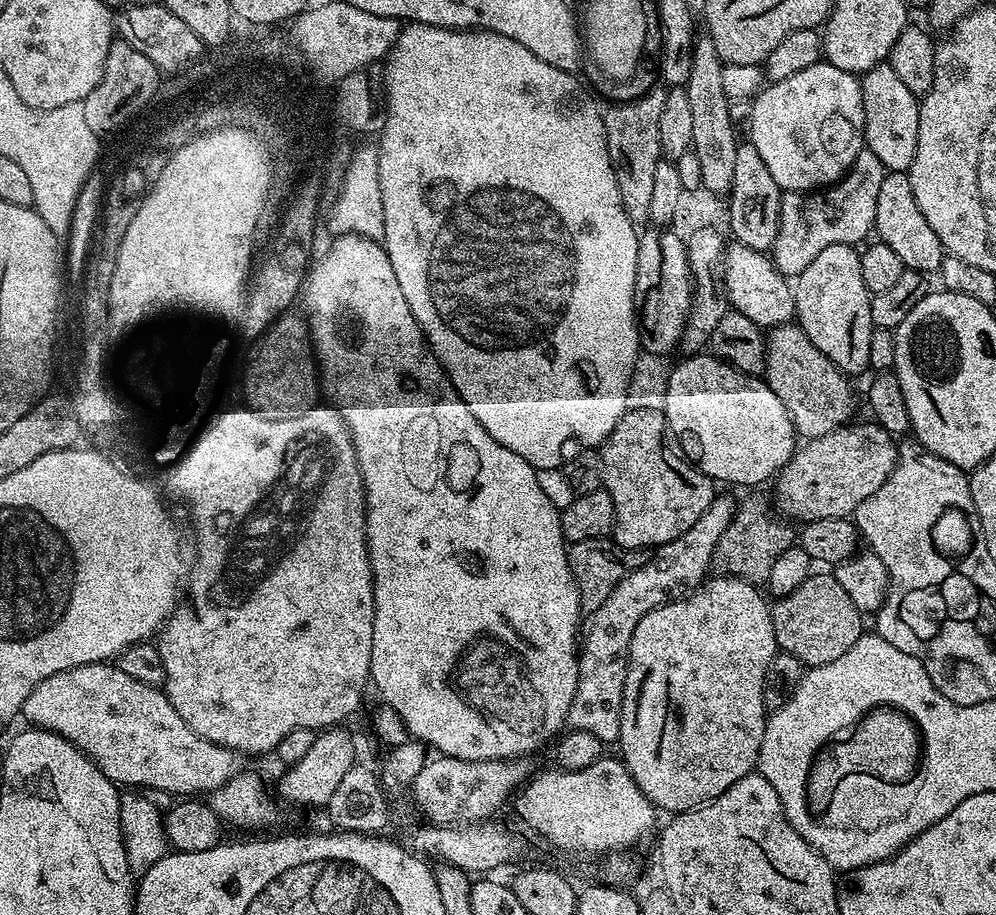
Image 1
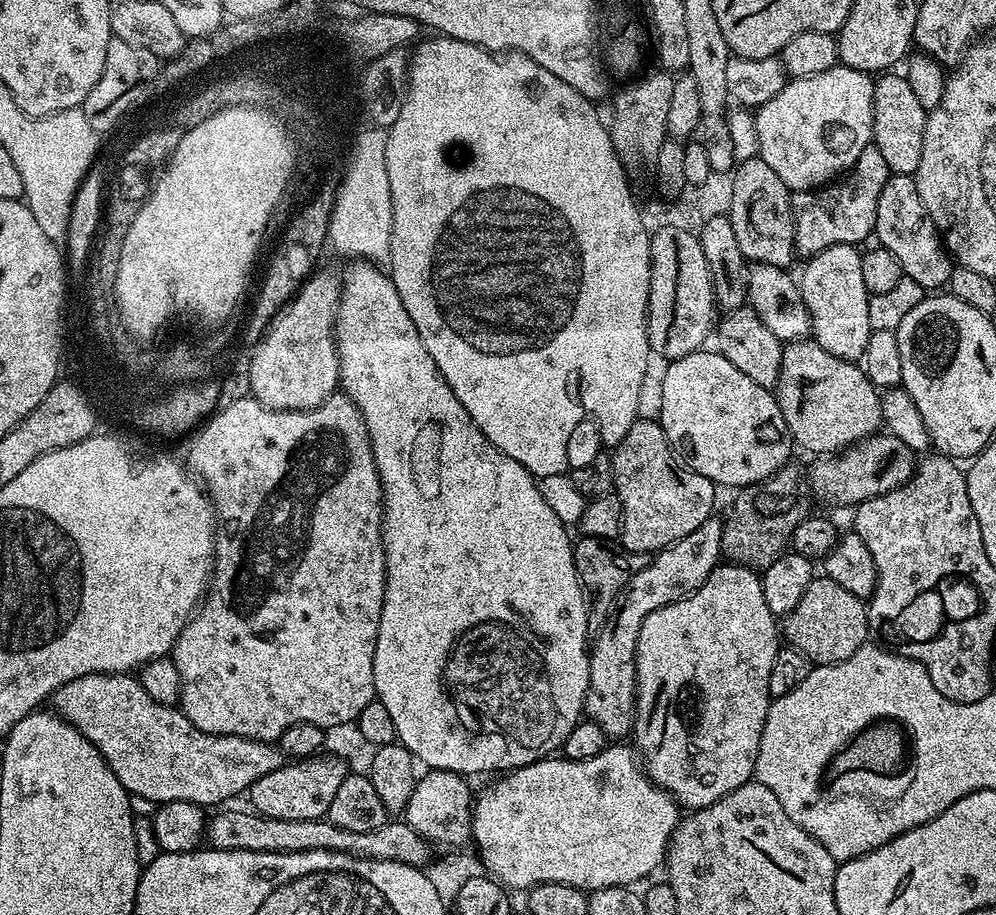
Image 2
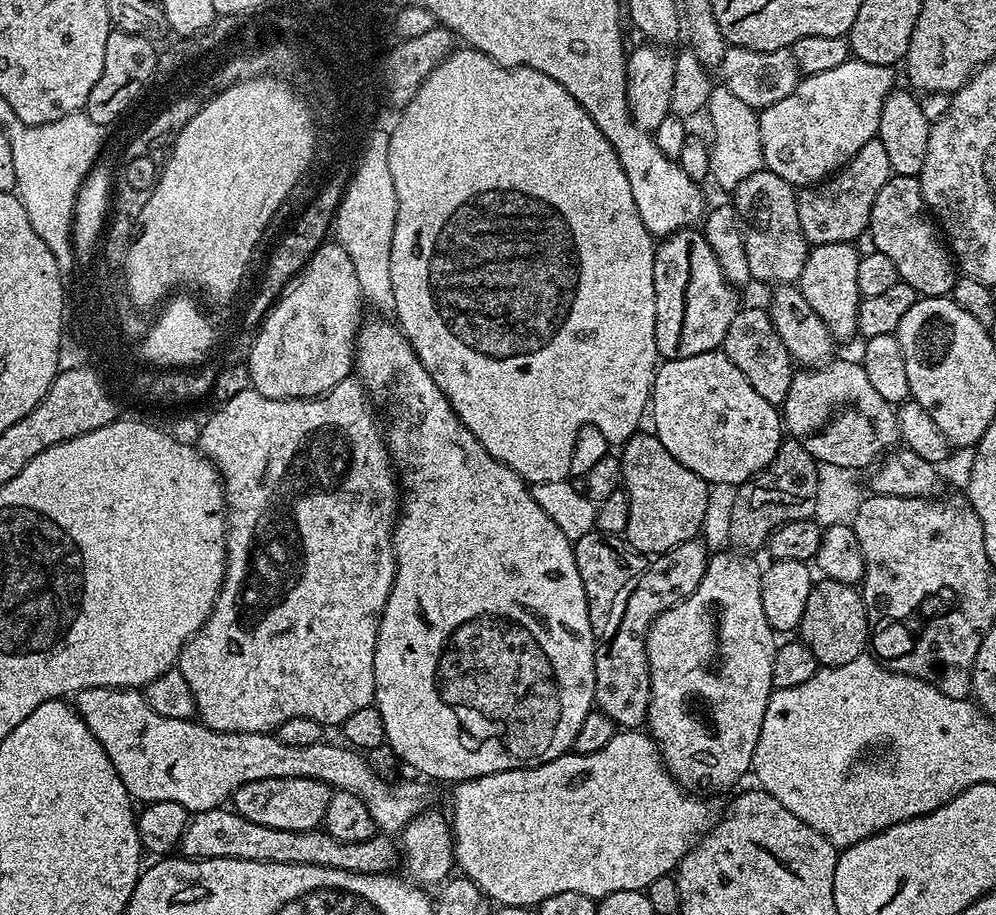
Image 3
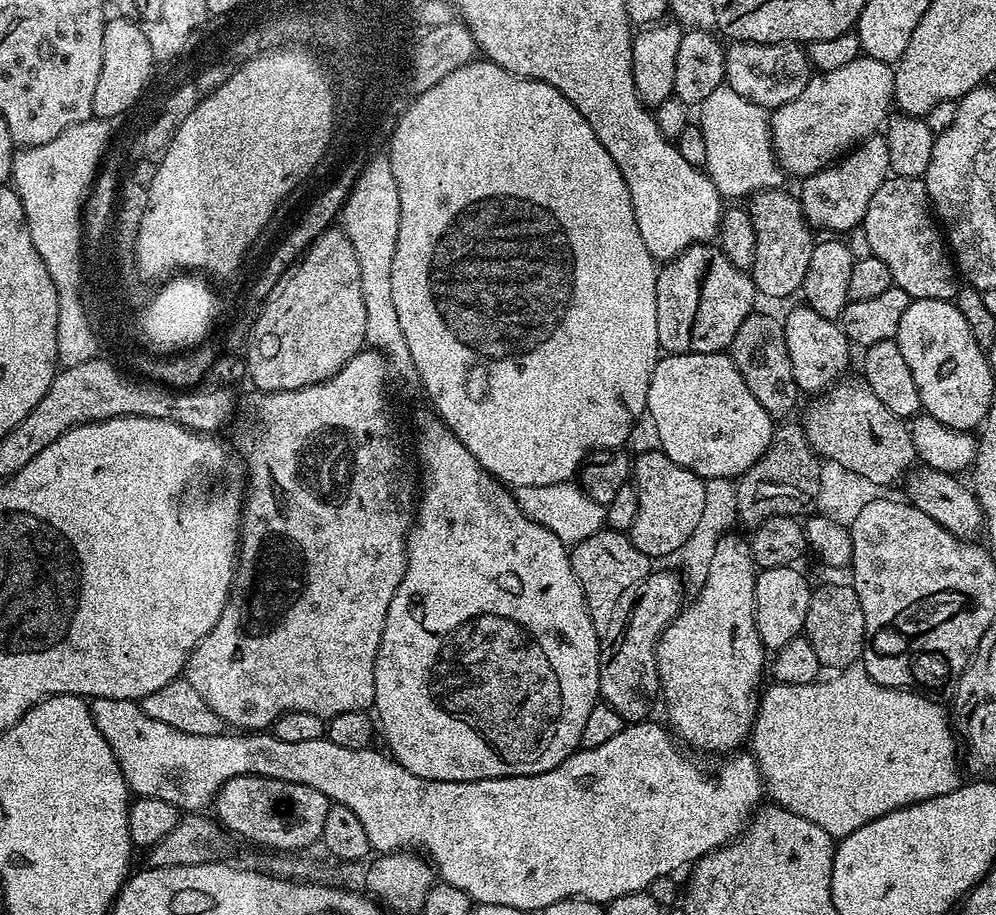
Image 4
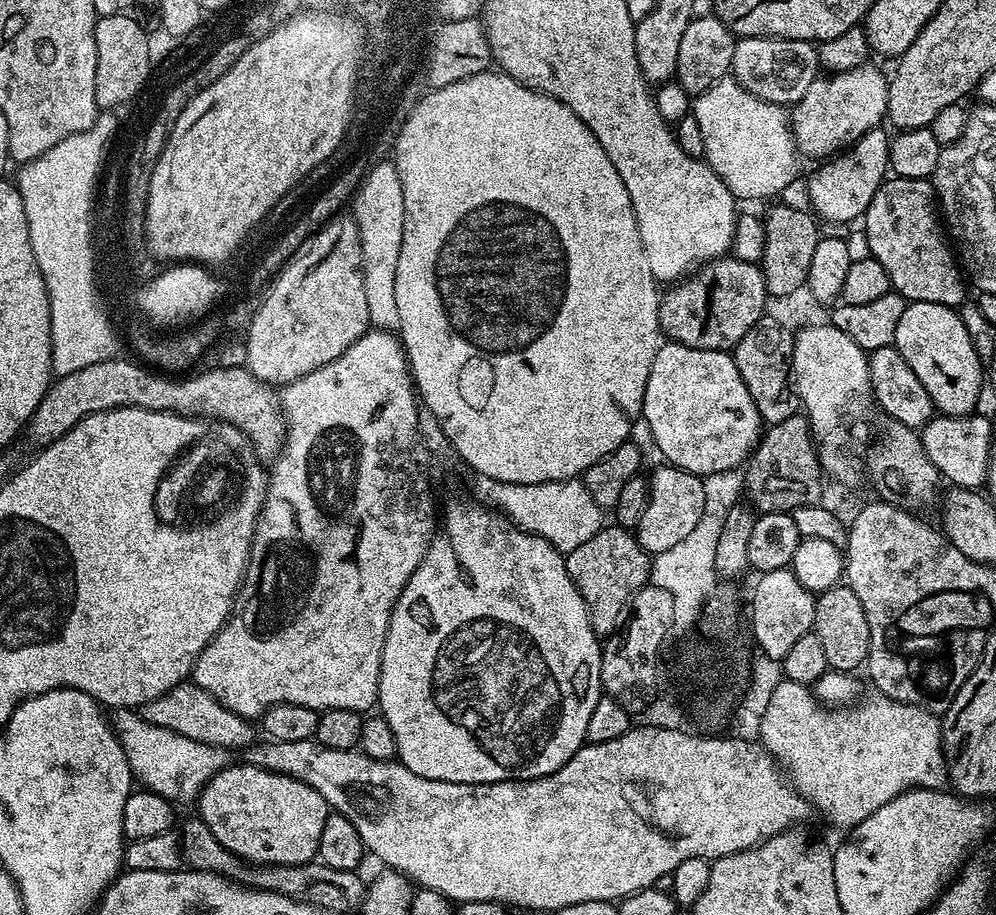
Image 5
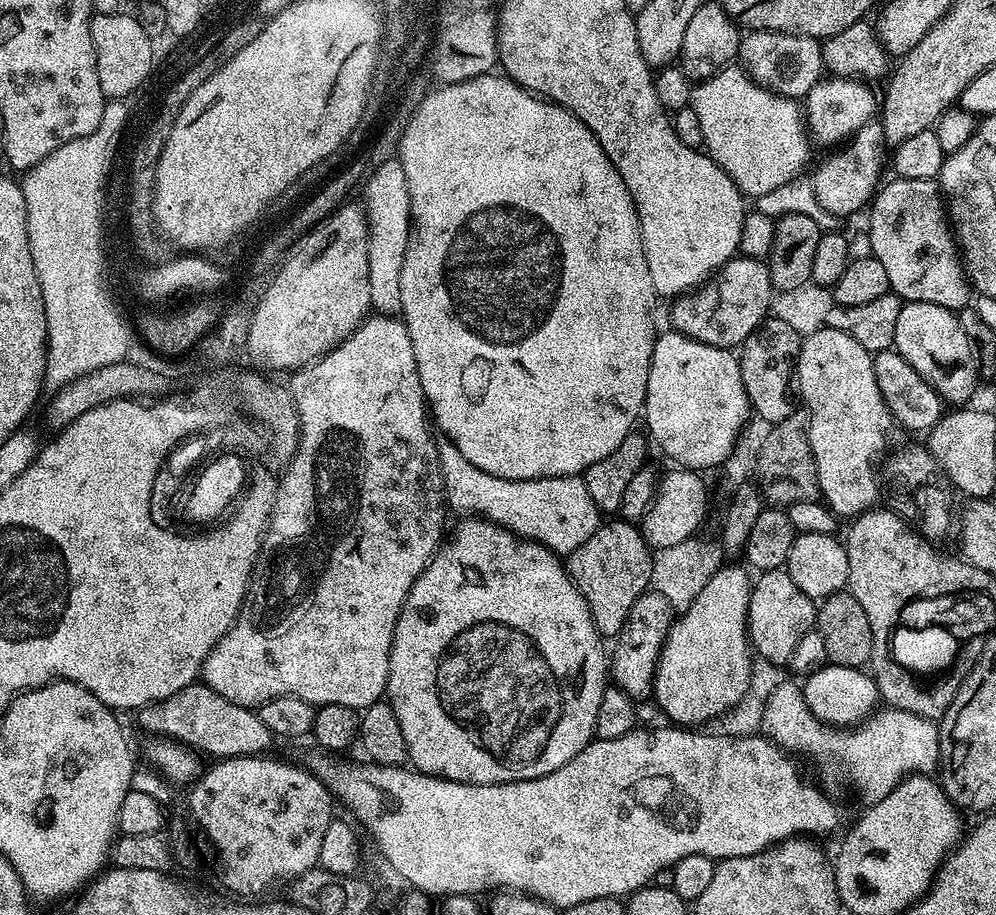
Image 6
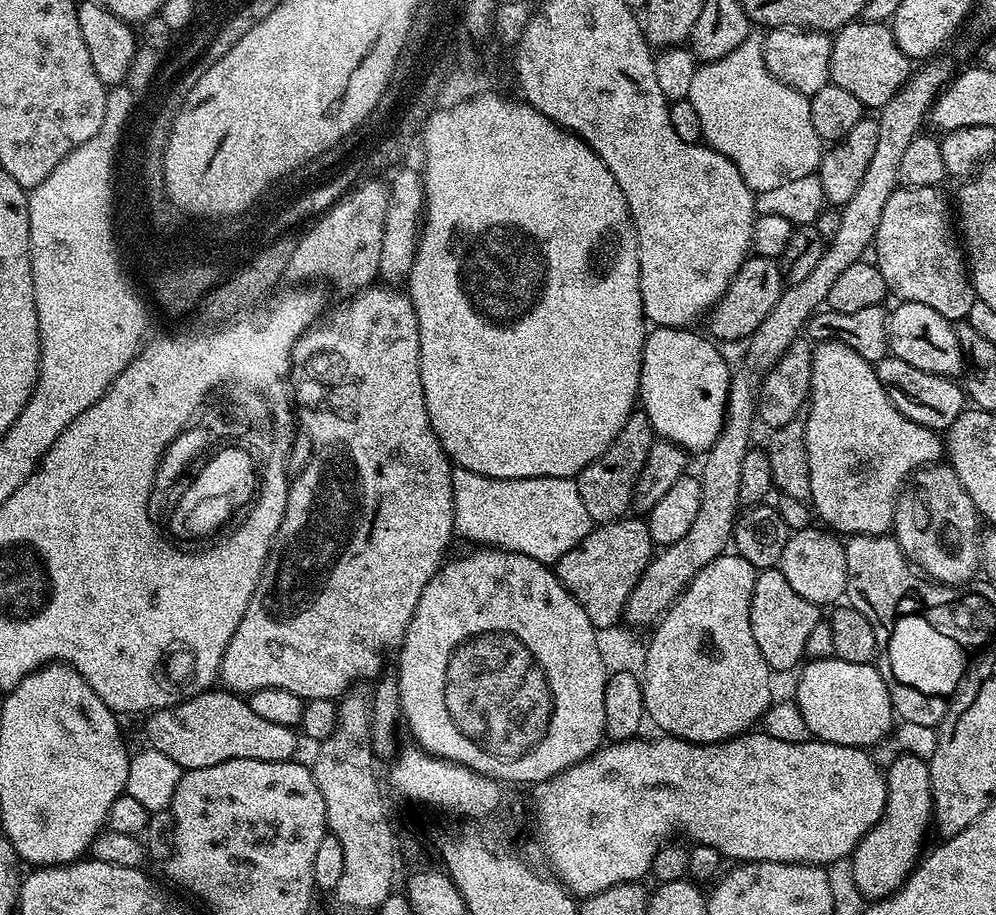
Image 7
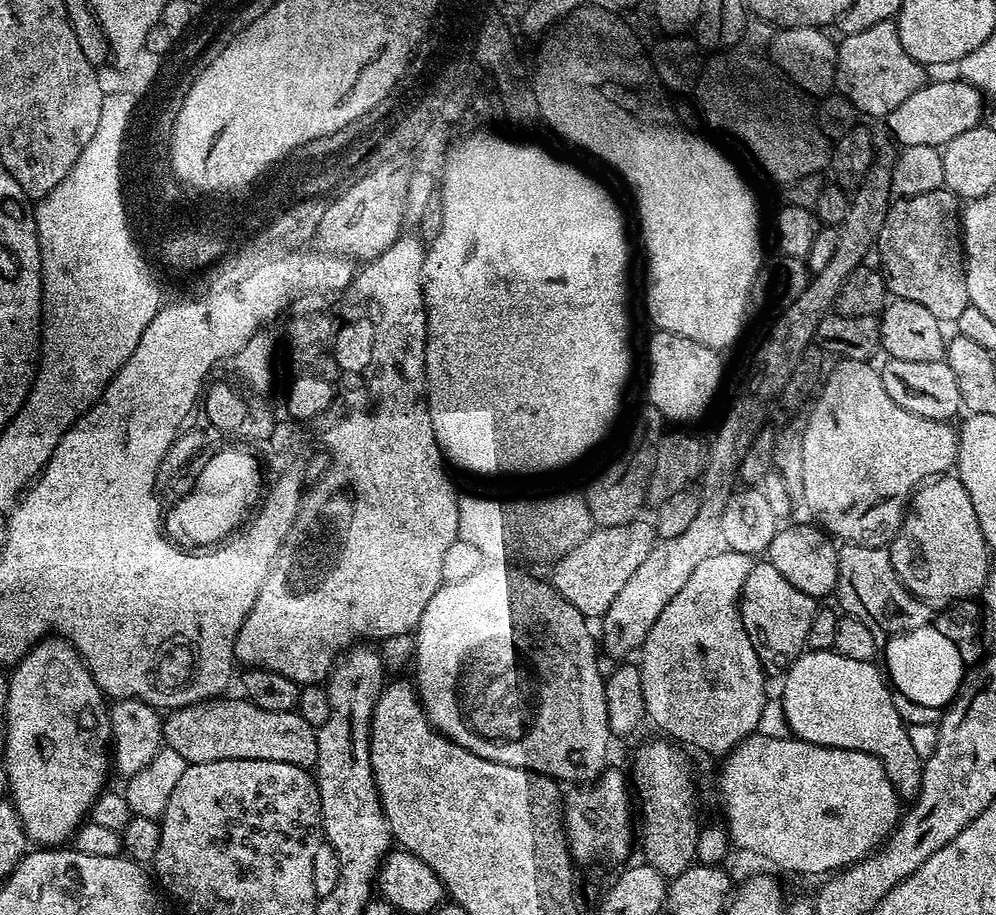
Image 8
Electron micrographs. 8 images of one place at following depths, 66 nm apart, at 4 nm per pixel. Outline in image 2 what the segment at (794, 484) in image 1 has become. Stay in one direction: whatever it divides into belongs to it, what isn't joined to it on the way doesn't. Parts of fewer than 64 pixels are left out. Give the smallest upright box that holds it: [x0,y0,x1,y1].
[810,434,918,506]

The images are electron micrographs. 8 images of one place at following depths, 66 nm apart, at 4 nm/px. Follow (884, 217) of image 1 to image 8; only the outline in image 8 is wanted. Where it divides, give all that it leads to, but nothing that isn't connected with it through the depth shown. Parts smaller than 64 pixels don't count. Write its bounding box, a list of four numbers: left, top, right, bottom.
[874,187,970,322]

